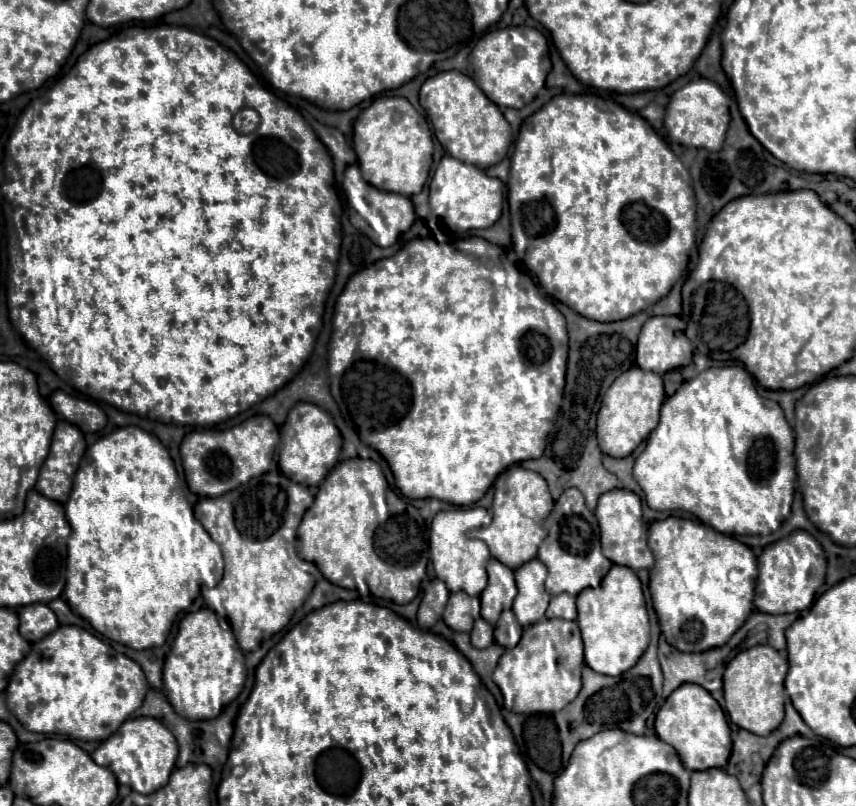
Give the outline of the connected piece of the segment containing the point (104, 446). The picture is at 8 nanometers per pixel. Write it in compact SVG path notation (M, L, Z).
M126 426L116 428L114 432L96 440L84 454L80 468L74 476L74 486L72 486L72 494L68 498L68 502L62 505L64 508L64 516L72 532L68 536L66 548L68 548L68 580L66 580L66 588L64 588L64 596L66 602L70 604L72 612L82 616L84 620L88 620L94 630L98 630L102 636L120 642L124 646L130 646L134 650L146 650L146 648L156 648L162 646L166 642L166 636L174 624L174 620L178 618L180 612L188 610L190 604L196 600L196 596L200 594L201 586L205 580L211 580L211 587L214 587L221 580L224 572L224 558L222 552L216 542L210 538L210 534L204 530L204 526L194 518L193 507L187 499L188 487L179 486L180 478L176 474L174 462L168 454L168 450L162 446L162 442L152 436L151 433L138 428L138 426Z

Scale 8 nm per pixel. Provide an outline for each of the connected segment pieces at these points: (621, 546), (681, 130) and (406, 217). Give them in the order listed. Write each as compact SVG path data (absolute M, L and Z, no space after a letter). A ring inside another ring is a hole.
M616 488L616 490L602 494L598 500L598 506L596 506L596 518L598 518L598 526L600 526L602 552L610 562L628 566L632 570L642 570L642 568L654 566L652 550L646 544L648 526L642 520L642 504L634 492Z
M706 78L688 82L684 88L676 90L670 98L670 104L666 108L664 128L670 140L682 144L682 146L694 146L694 148L706 148L706 150L720 150L726 130L730 124L730 110L728 110L728 96L722 92L722 88Z
M352 164L346 168L346 174L344 174L344 192L346 192L346 198L348 198L349 206L349 219L352 216L352 210L358 212L376 232L378 236L378 246L386 248L386 246L392 246L400 234L404 234L406 230L410 230L410 226L414 224L416 220L416 212L414 212L414 204L410 198L402 196L402 194L396 194L396 192L386 192L386 190L378 190L376 186L368 186L362 176L360 176L360 168L358 164Z

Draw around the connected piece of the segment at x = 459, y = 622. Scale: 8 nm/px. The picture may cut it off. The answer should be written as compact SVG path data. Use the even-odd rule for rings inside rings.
M465 592L450 594L448 606L444 610L444 622L454 632L470 632L474 622L480 617L480 598Z

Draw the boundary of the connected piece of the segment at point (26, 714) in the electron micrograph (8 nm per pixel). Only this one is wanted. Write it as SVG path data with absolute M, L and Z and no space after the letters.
M60 626L40 642L32 644L32 652L22 660L22 664L12 674L10 684L6 688L10 712L16 714L16 718L30 732L64 734L68 738L86 742L106 740L138 706L142 706L142 700L148 692L146 676L134 660L126 656L110 658L108 654L112 654L110 648L88 630L78 626Z

